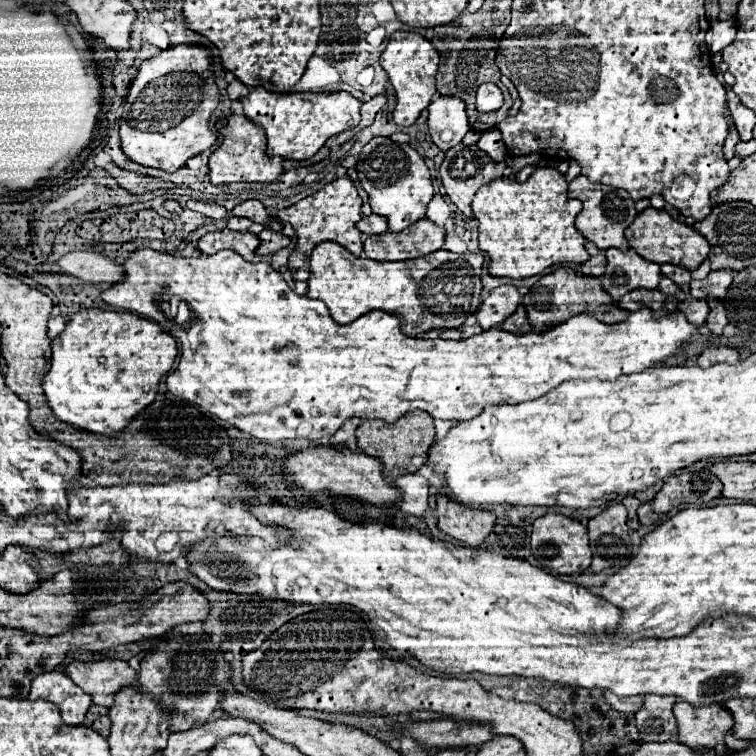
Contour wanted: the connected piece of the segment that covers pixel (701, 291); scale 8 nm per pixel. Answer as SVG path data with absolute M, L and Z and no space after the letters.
M712 270L704 280L690 282L690 294L694 298L718 298L726 296L728 286L732 284L732 270Z

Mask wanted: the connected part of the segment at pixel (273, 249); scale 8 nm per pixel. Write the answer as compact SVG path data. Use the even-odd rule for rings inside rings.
M264 230L258 234L258 238L262 240L258 246L258 254L276 254L278 250L286 248L290 244L290 238L280 234L280 232L272 232L272 230Z

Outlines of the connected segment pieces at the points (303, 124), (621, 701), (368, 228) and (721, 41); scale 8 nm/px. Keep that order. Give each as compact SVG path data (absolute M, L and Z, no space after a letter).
M258 86L248 96L240 98L240 102L244 106L244 116L264 128L268 140L266 154L270 158L282 156L290 160L308 160L324 146L330 136L354 128L360 122L360 100L348 92L280 94Z
M604 692L604 698L618 712L636 712L636 710L640 710L640 704L642 704L642 698L640 696L620 698L620 696L612 694L612 692Z
M370 214L370 216L362 216L362 220L356 224L356 228L370 236L370 234L382 234L388 230L388 220L384 216L376 216L376 214Z
M728 20L728 22L714 22L710 26L710 30L706 32L706 44L710 48L712 54L720 52L726 44L730 44L736 36L736 22Z

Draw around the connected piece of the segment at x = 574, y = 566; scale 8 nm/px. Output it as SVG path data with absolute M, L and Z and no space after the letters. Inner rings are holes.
M546 514L534 522L532 552L538 560L542 560L550 570L554 570L558 574L584 572L592 562L586 526L582 526L578 520L572 520L572 518L562 516L562 514Z

